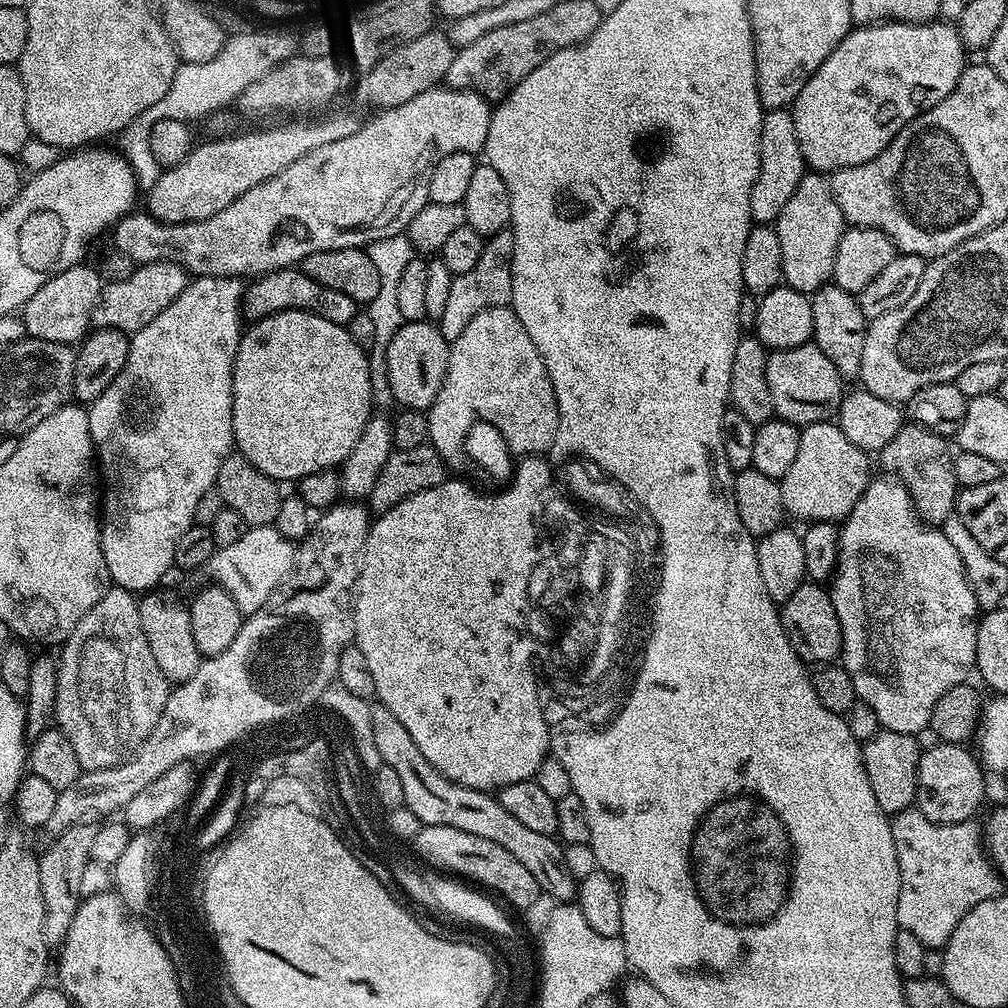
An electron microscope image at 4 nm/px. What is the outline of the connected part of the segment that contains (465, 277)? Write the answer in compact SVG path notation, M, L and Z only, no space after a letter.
M510 230L495 232L493 236L487 237L484 241L484 249L478 263L461 276L452 277L452 285L450 286L450 294L447 295L446 310L443 311L439 318L438 327L440 333L444 335L444 339L451 342L458 338L458 334L462 334L462 330L466 330L466 326L470 326L470 321L478 318L478 314L482 314L482 310L490 310L491 308L506 308L512 303L512 259L514 258L514 234Z

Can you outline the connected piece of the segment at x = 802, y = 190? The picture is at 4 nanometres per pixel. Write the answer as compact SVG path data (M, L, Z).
M815 170L804 175L790 202L782 206L782 214L778 214L774 227L782 246L783 283L787 287L811 294L831 281L834 254L838 254L838 242L844 233L846 221L838 202L832 196L832 186L827 175Z

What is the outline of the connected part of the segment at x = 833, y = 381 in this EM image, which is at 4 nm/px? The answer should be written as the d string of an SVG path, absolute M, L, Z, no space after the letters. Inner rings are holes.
M814 342L793 348L777 348L768 353L766 386L770 386L775 415L786 422L803 426L831 421L846 395L844 384L845 377L838 374L834 362L830 362Z

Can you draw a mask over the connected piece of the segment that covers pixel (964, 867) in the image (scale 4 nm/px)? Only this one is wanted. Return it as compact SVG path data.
M915 806L907 808L905 812L895 813L891 822L894 850L898 854L900 867L897 925L903 931L914 934L914 938L918 938L918 942L922 942L925 948L943 949L950 934L954 934L958 922L962 922L962 918L966 918L966 914L970 914L978 902L986 902L1002 892L1002 877L985 849L981 825L975 819L957 824L935 824Z

